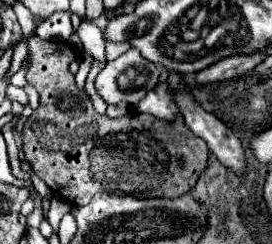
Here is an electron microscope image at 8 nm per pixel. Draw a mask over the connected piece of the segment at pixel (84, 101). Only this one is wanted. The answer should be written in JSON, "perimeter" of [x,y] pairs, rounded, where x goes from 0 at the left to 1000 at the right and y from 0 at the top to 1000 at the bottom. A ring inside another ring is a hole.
{"perimeter":[[[118,152],[103,168],[110,266],[96,291],[96,332],[147,381],[147,439],[88,504],[81,619],[96,635],[96,660],[125,684],[132,717],[169,742],[169,758],[199,791],[228,799],[265,840],[331,832],[331,816],[360,783],[412,799],[493,799],[515,816],[662,807],[691,791],[721,758],[735,709],[757,693],[772,627],[757,578],[713,553],[669,488],[654,488],[625,537],[625,512],[529,463],[456,471],[434,488],[353,463],[331,389],[316,381],[316,365],[294,365],[279,348],[272,299],[250,275],[279,234],[279,209],[265,201],[265,184],[228,176],[243,168],[162,168],[147,152]]]}

